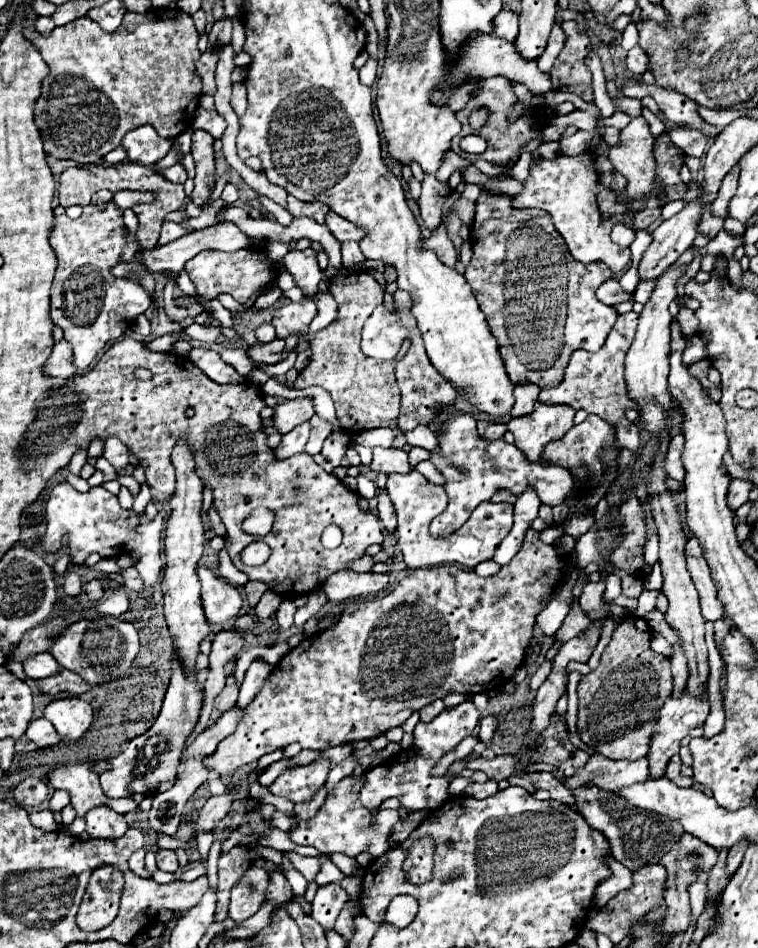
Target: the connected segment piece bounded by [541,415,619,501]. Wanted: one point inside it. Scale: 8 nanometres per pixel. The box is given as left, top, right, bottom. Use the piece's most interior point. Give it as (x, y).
(581, 446)

